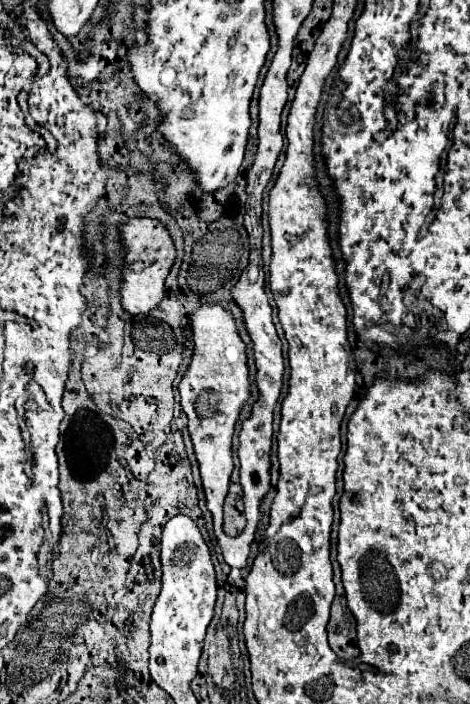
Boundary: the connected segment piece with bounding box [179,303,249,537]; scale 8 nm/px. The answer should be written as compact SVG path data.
M201 305L191 315L191 331L193 357L179 383L181 409L187 413L187 429L199 463L207 509L213 515L213 533L215 537L219 537L223 535L223 501L233 471L231 437L239 411L249 399L249 369L245 357L245 343L237 335L231 313L227 313L221 305Z

